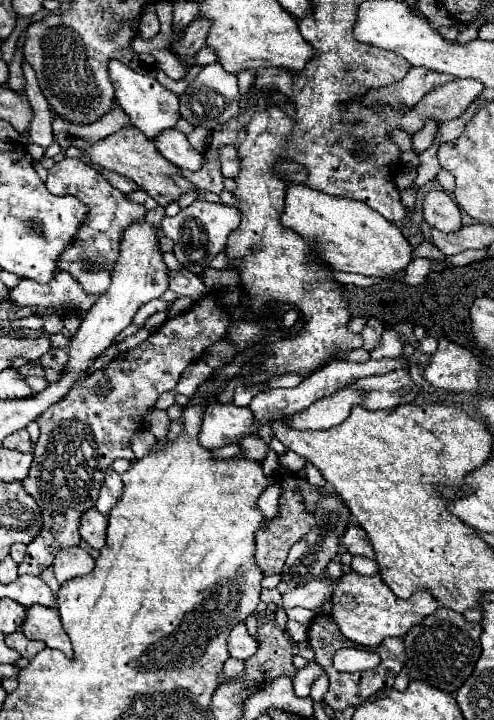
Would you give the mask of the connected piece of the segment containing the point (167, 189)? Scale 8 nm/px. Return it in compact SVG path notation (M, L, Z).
M121 128L121 132L115 132L113 136L107 136L105 140L99 140L97 144L85 144L85 140L77 140L77 144L73 144L73 146L79 148L95 166L107 168L111 172L117 172L117 174L127 176L133 182L137 182L137 186L141 190L149 192L161 206L171 204L181 194L185 194L187 190L193 188L193 184L189 180L179 176L179 168L173 166L171 162L167 162L159 154L155 144L139 128Z

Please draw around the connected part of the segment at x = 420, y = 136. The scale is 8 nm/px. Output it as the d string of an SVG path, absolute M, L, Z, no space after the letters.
M427 120L427 124L412 136L412 146L418 153L425 151L433 143L437 132L437 123L436 126L429 124L431 124L431 120Z

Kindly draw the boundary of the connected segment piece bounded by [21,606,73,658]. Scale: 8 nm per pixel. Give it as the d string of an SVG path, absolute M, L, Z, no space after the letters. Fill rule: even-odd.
M41 606L27 608L27 618L21 630L29 640L43 640L49 648L57 648L65 656L73 658L71 640L67 638L61 626L59 612L55 608L41 608Z

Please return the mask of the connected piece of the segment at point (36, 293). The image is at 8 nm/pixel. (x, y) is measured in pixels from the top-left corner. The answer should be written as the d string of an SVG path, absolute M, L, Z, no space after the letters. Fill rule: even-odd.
M57 272L51 284L37 284L35 280L19 278L19 284L11 290L9 296L19 306L71 306L75 310L89 310L97 300L95 294L89 296L67 272Z

